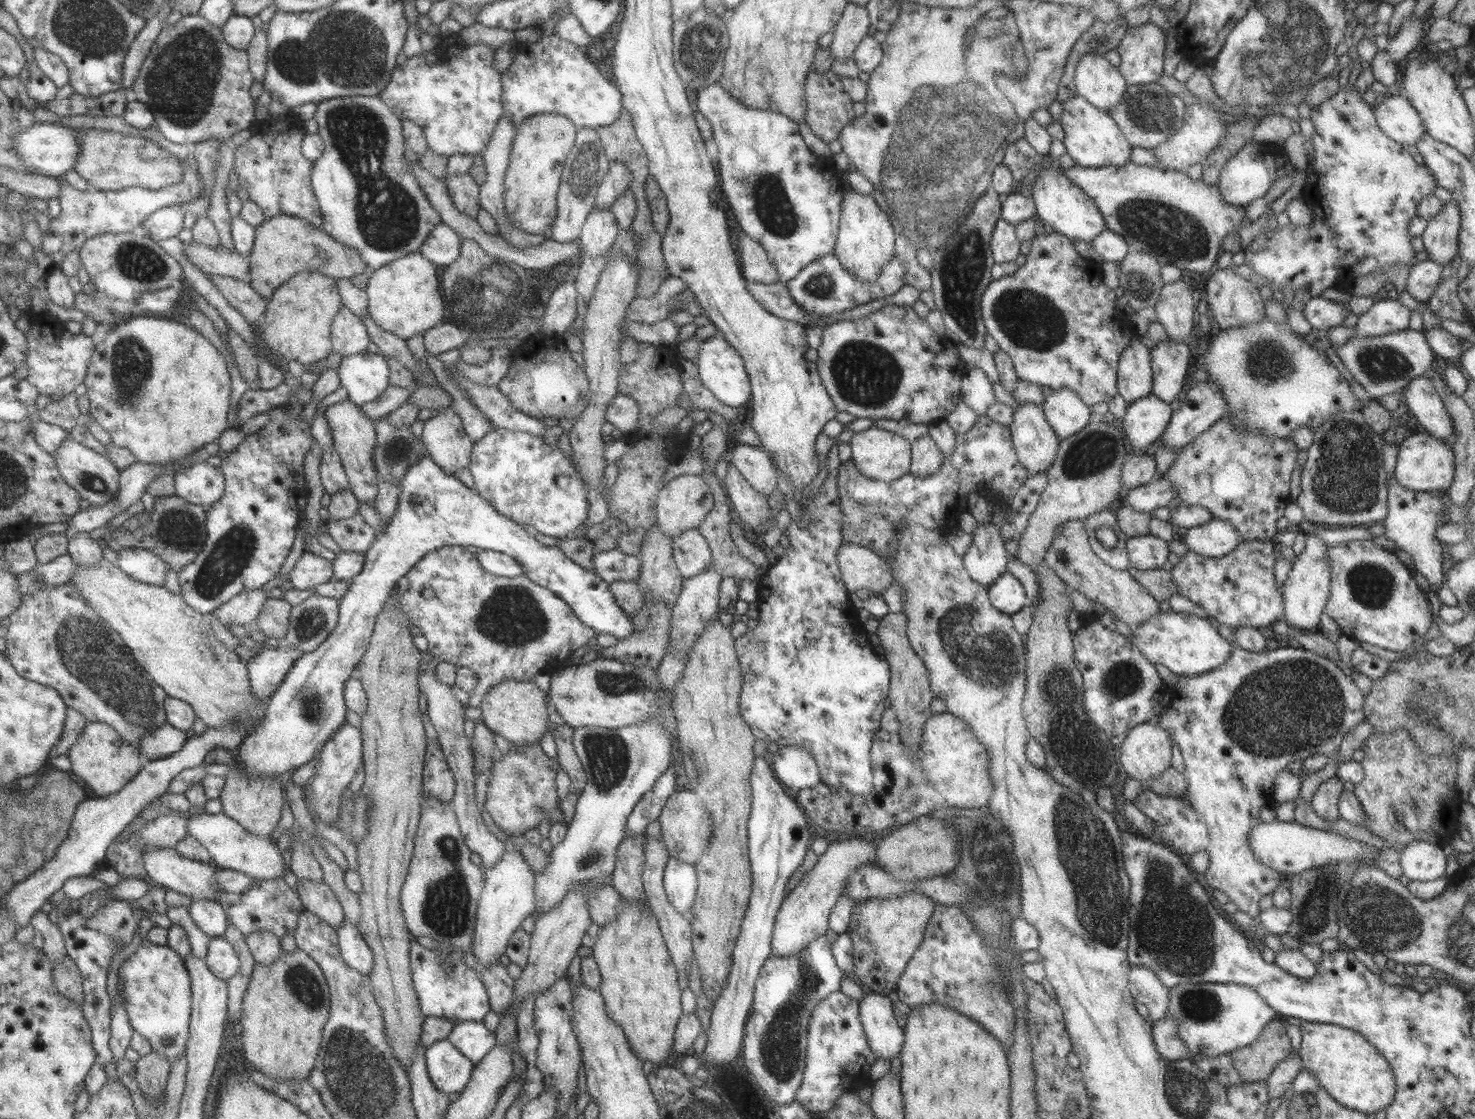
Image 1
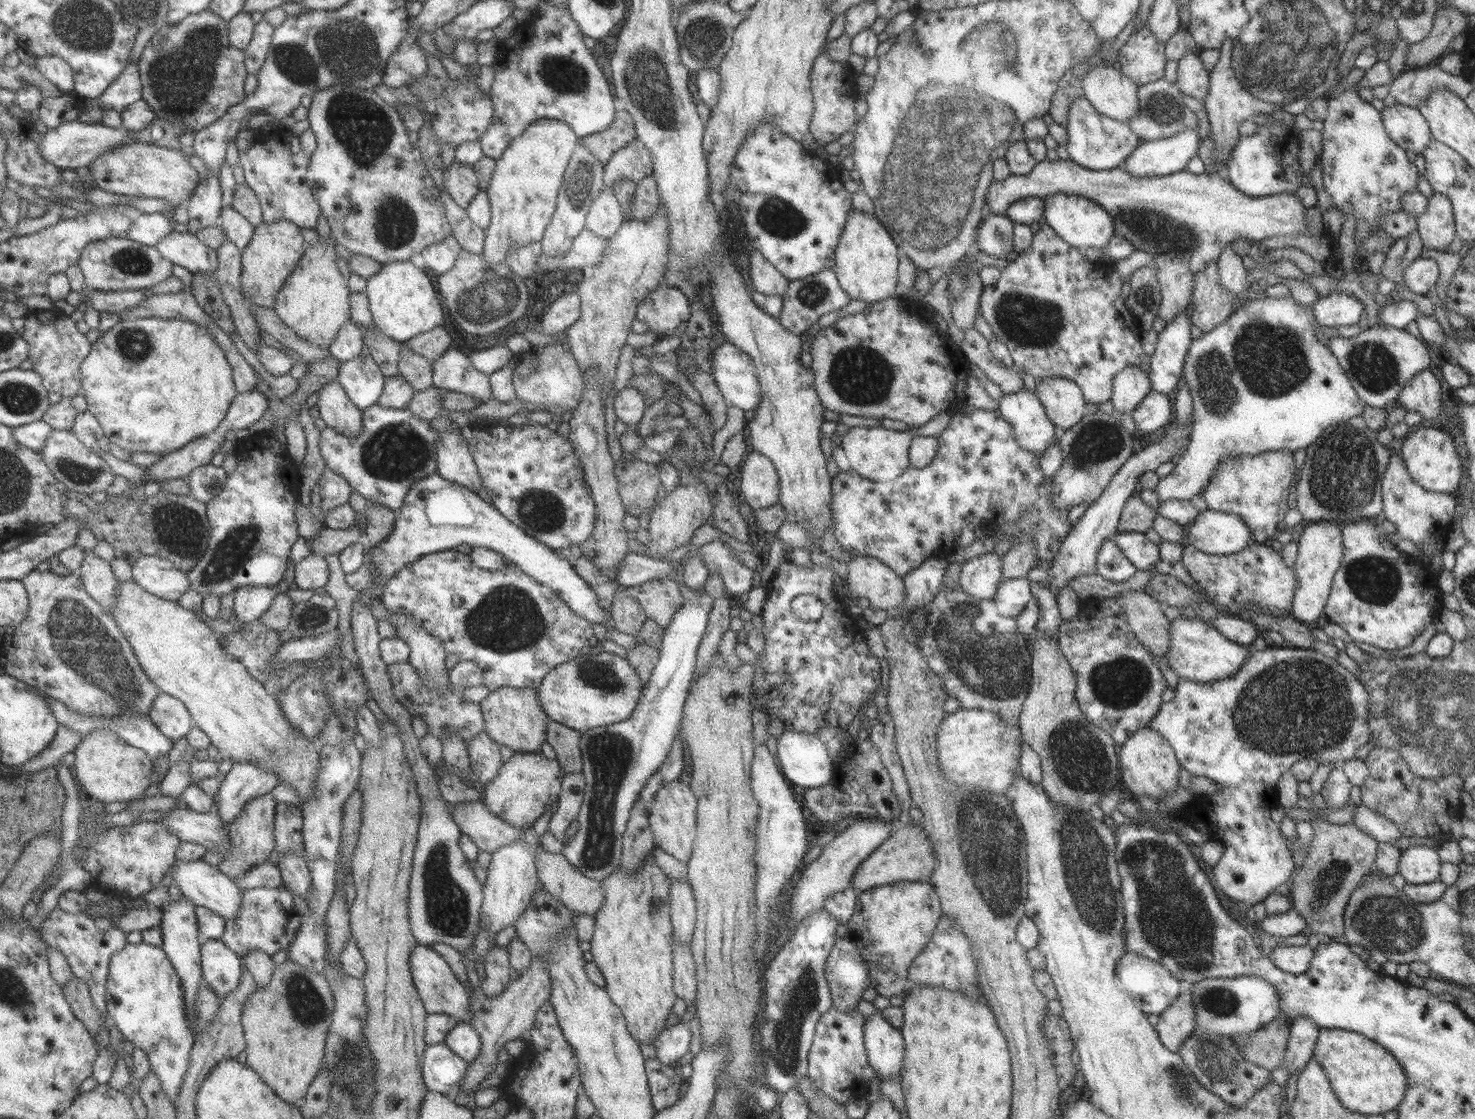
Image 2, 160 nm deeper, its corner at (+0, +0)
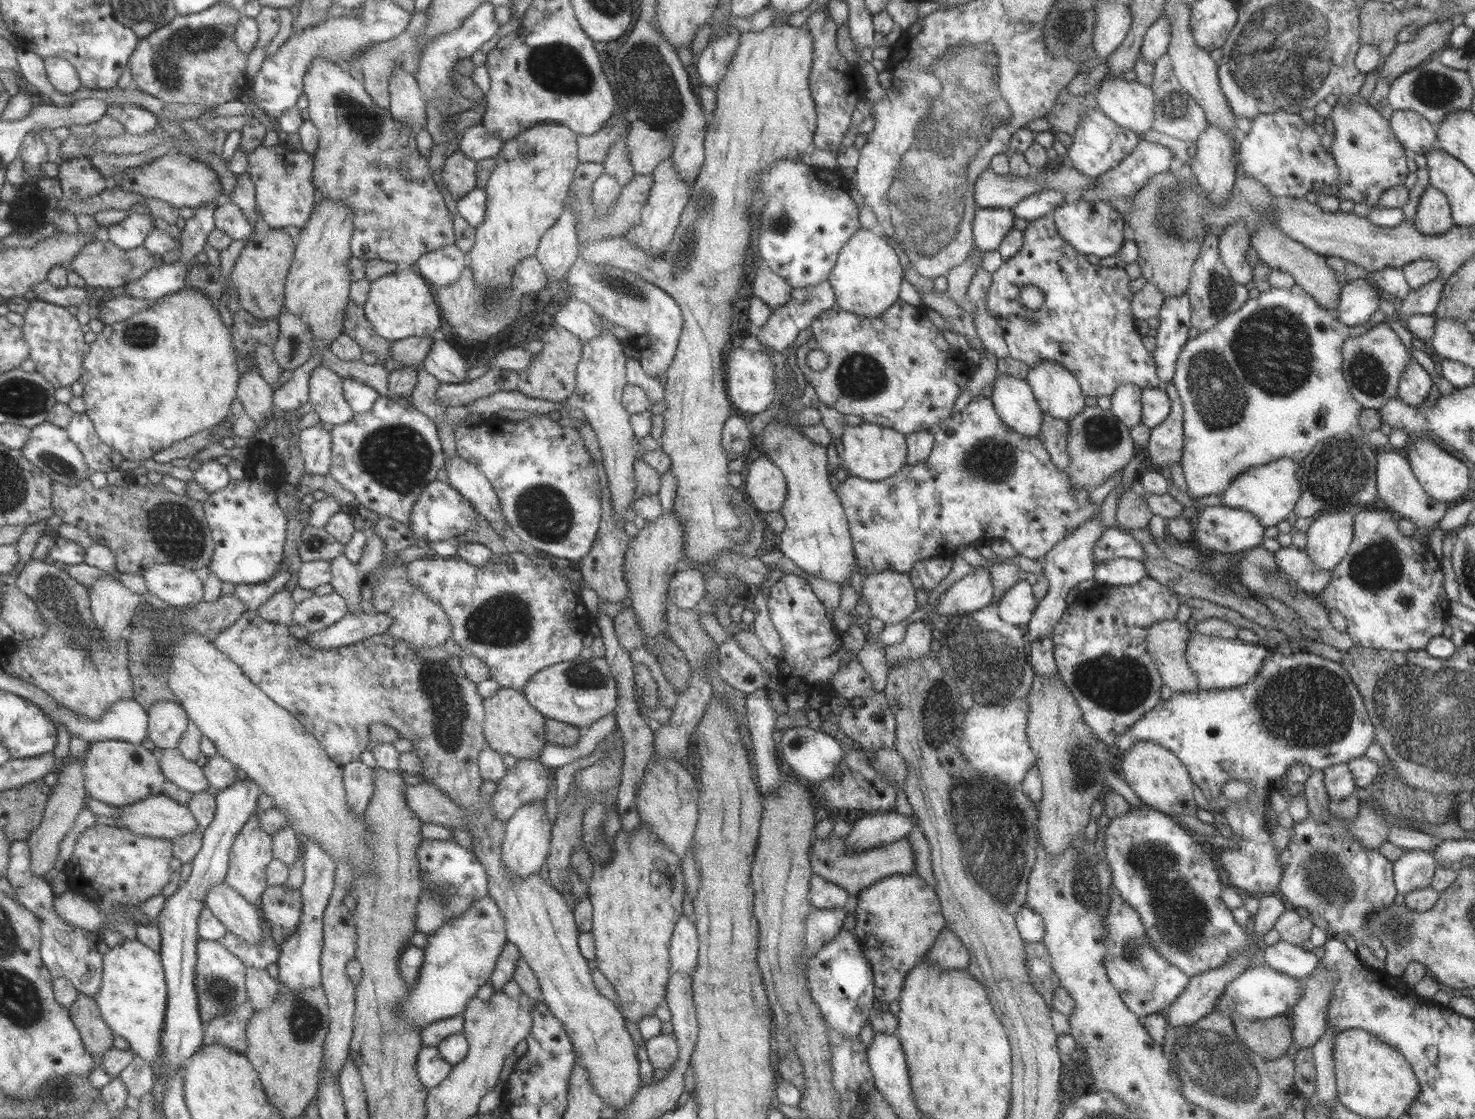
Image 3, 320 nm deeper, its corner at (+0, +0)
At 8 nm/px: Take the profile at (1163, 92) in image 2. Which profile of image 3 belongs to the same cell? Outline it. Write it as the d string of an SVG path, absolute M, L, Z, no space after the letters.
M1167 53L1153 63L1149 85L1154 92L1154 119L1151 123L1151 129L1189 144L1196 143L1201 132L1207 129L1209 125L1203 109L1195 102L1194 98L1187 94L1187 91L1176 79L1171 66L1171 59L1167 56Z

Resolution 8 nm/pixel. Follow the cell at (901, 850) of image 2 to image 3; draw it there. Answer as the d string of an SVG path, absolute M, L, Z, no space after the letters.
M831 831L822 839L816 838L808 853L812 874L837 885L849 896L856 896L861 890L868 888L874 882L892 874L915 874L914 852L905 838L897 842L885 843L877 848L853 852L853 850L846 851L844 837L839 837Z

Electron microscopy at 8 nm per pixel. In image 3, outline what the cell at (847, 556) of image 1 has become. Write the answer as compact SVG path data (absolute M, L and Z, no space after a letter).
M884 570L875 574L865 574L862 578L861 598L864 598L865 604L869 606L872 618L881 620L885 625L897 624L916 610L916 588L913 588L908 573Z

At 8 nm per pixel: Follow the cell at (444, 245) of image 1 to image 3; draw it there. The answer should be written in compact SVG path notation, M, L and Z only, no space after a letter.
M454 244L447 245L421 255L413 268L435 291L459 279L466 257Z

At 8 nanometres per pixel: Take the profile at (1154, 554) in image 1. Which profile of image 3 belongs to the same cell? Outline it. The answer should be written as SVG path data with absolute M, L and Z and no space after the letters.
M1107 527L1092 548L1093 564L1101 564L1114 558L1135 559L1142 562L1145 557L1137 539L1123 533L1117 527Z

